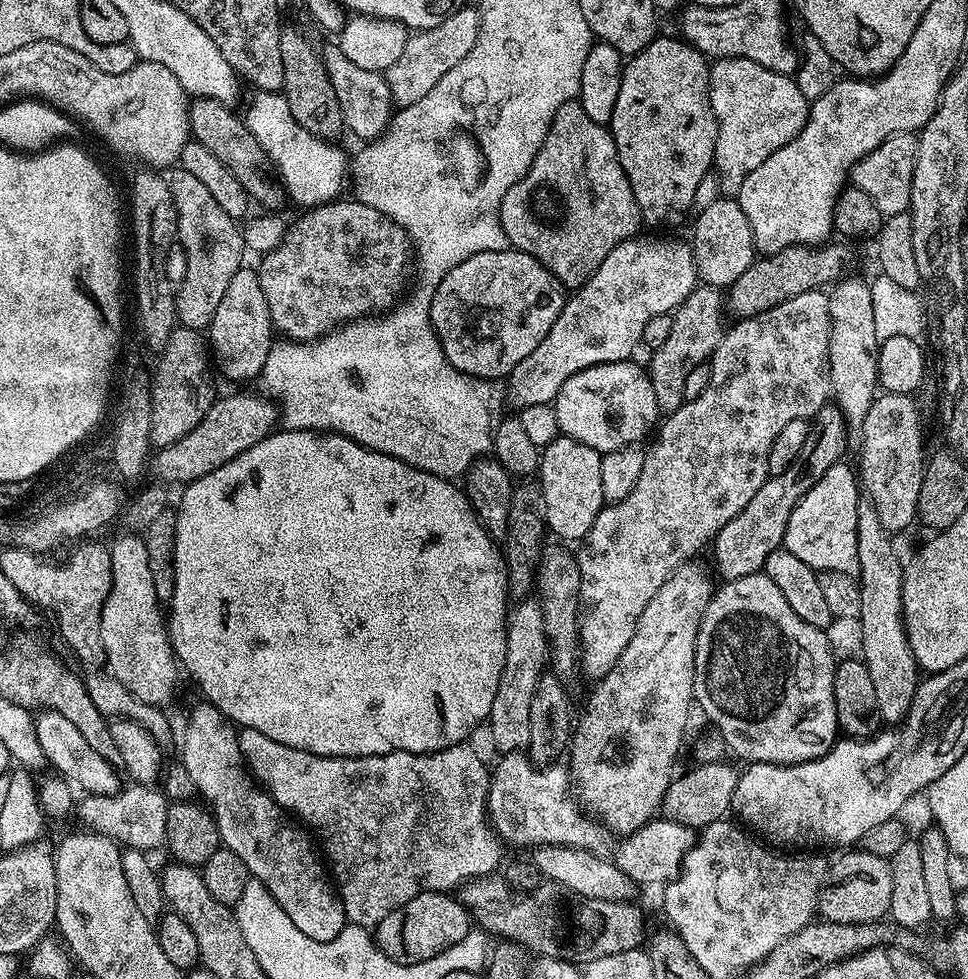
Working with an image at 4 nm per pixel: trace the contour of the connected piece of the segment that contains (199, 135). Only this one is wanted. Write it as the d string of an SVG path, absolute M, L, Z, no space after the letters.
M195 97L188 106L188 131L191 139L202 142L202 146L206 146L210 154L215 154L219 158L222 166L226 166L226 170L230 170L230 174L234 174L234 178L242 182L249 197L255 203L257 200L264 207L261 209L276 210L280 203L285 203L286 193L279 179L274 175L272 163L268 161L262 146L258 146L254 134L250 134L243 119L237 113L235 116L232 111L229 105L214 98Z

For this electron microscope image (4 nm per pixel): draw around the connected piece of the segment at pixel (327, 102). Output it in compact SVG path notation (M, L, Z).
M281 27L280 41L282 42L282 70L286 70L286 82L283 95L290 106L290 114L306 130L323 140L339 141L340 131L346 128L344 111L338 102L338 94L328 77L321 49L315 48L308 41L304 32L296 28Z

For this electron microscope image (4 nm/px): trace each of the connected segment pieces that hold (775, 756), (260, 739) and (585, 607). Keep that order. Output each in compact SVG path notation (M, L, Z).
M755 572L746 578L738 578L721 583L712 593L712 600L706 606L704 617L698 630L698 642L694 654L694 700L704 711L711 727L720 733L727 751L741 756L744 762L754 764L801 764L810 762L814 758L822 758L822 754L829 752L838 739L838 725L836 722L836 707L834 706L834 674L836 673L837 657L832 657L832 644L828 641L829 633L823 628L810 626L810 622L802 622L794 610L790 610L790 602L782 598L782 590L770 582L770 578L763 572Z
M240 728L238 735L240 752L244 755L244 762L252 779L271 796L276 805L284 809L285 813L295 817L305 829L313 828L316 831L315 839L318 844L318 839L320 839L319 847L322 852L322 847L324 847L323 855L326 857L331 879L334 881L334 887L344 907L344 918L347 923L361 924L369 930L375 929L382 918L390 914L390 910L398 910L398 906L410 902L410 898L418 894L423 892L451 893L459 889L460 885L465 884L467 880L493 875L501 867L502 841L496 835L496 829L492 827L488 815L490 768L489 765L484 765L483 758L471 748L471 743L455 744L441 752L391 752L381 756L319 756L310 754L306 750L294 750L294 746L282 746L282 742L274 742L274 738L266 738L266 734L261 734L259 730L253 728Z
M817 290L798 294L798 298L790 298L770 310L766 310L757 316L751 316L745 320L736 320L735 323L725 331L722 342L714 350L710 361L710 382L702 394L693 400L685 400L684 405L677 412L669 412L663 417L658 431L655 433L656 441L652 445L647 445L642 462L642 475L634 485L634 490L626 494L616 504L608 504L594 518L594 526L590 526L587 536L584 537L579 545L578 559L580 562L580 573L582 574L582 586L580 587L580 663L579 667L589 676L592 682L601 680L622 658L622 650L626 650L626 645L630 638L634 638L634 630L638 626L638 618L642 618L642 610L650 606L650 598L662 590L662 586L675 574L676 569L681 564L691 561L695 552L700 552L709 547L711 541L715 540L718 530L730 522L762 490L762 486L768 480L768 463L770 462L770 446L774 446L774 438L778 438L779 432L784 429L789 422L795 420L811 421L829 403L832 395L832 383L830 382L830 306L828 297L823 291Z

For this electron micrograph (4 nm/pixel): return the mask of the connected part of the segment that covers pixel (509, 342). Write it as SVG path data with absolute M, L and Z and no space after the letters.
M515 250L479 252L470 258L466 258L466 262L458 262L458 266L454 266L454 270L450 270L450 274L446 274L446 278L442 278L442 282L438 282L430 306L432 329L436 331L436 337L440 340L440 345L444 351L444 357L448 359L448 363L452 367L458 369L459 372L466 373L468 376L477 376L480 380L489 382L503 381L512 373L514 366L518 366L518 362L522 362L522 358L529 356L537 348L538 342L542 342L542 338L546 338L546 334L550 334L550 326L554 326L558 314L564 309L565 299L566 289L564 285L561 284L560 279L553 272L546 266L542 266L542 262L538 262L538 258Z

